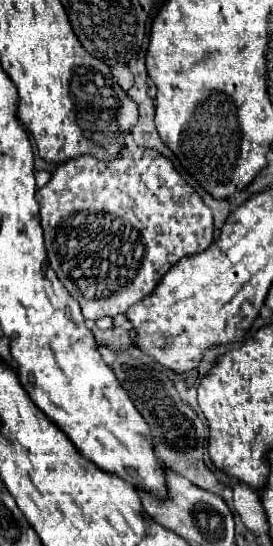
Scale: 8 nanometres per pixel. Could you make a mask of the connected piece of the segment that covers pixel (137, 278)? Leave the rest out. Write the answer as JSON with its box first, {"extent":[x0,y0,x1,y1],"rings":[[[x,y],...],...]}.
{"extent":[36,146,214,322],"rings":[[[124,146],[122,152],[116,158],[108,160],[108,162],[96,160],[96,158],[92,158],[88,154],[72,158],[72,160],[66,160],[54,170],[52,180],[44,188],[40,188],[36,192],[36,200],[40,204],[40,218],[42,218],[44,242],[46,242],[50,266],[54,268],[54,272],[58,274],[58,278],[66,286],[66,290],[78,300],[78,304],[82,308],[82,316],[86,320],[94,320],[96,322],[98,318],[104,318],[104,316],[126,314],[130,306],[134,306],[136,302],[148,298],[148,294],[152,294],[156,290],[158,282],[164,278],[164,274],[168,274],[168,270],[176,262],[180,262],[182,258],[200,254],[212,244],[214,226],[212,226],[212,212],[210,212],[210,208],[202,202],[200,194],[190,184],[186,184],[186,180],[180,176],[180,172],[174,168],[174,164],[166,156],[162,156],[158,150],[148,150],[148,148],[140,148],[140,146]]]}

